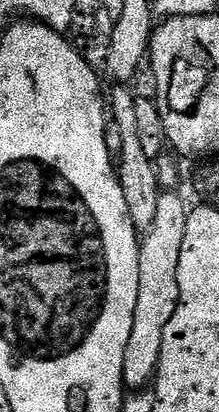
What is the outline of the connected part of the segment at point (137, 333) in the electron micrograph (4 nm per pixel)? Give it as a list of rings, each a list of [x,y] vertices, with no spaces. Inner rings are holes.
[[[176,193],[161,194],[158,209],[154,212],[154,225],[143,232],[138,257],[138,305],[134,305],[134,329],[126,341],[126,357],[122,357],[122,377],[125,388],[136,393],[156,378],[162,333],[178,309],[178,261],[182,261],[182,241],[186,241],[188,211]]]

